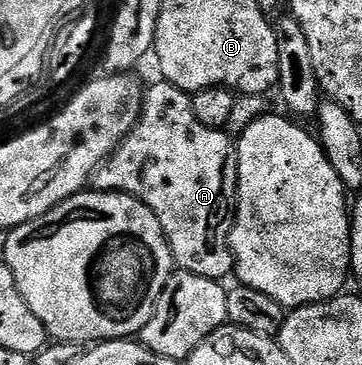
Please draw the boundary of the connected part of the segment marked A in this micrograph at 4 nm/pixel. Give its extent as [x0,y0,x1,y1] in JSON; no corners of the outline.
[90,81,238,281]

